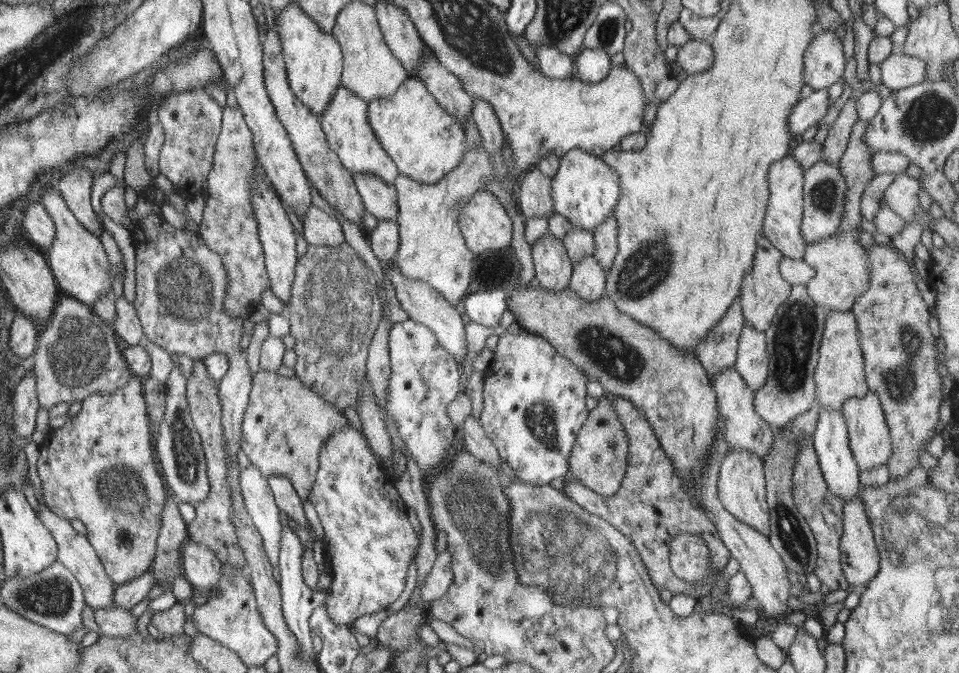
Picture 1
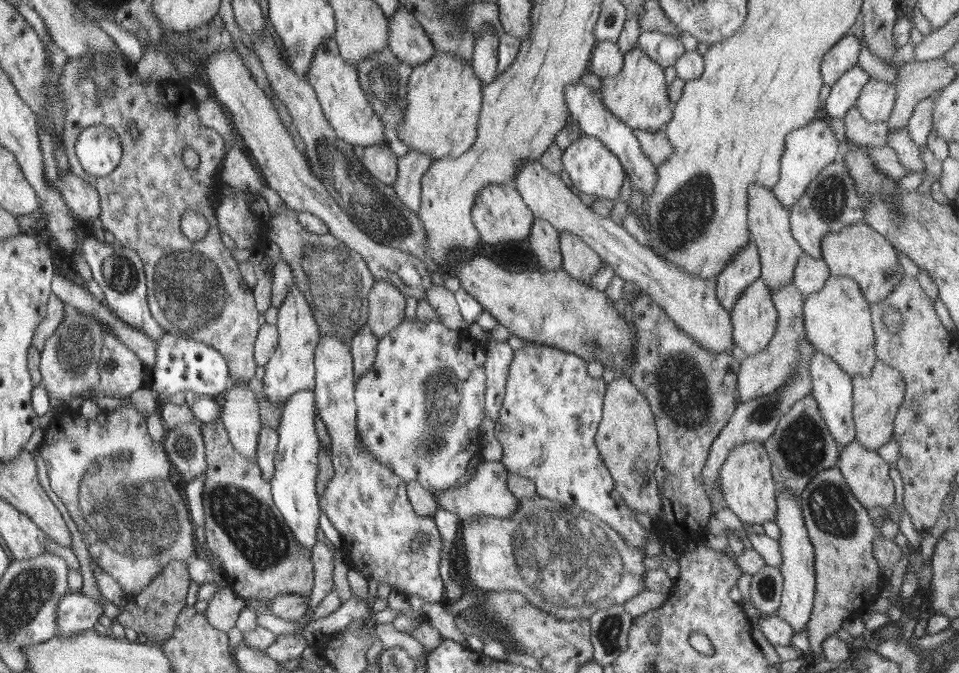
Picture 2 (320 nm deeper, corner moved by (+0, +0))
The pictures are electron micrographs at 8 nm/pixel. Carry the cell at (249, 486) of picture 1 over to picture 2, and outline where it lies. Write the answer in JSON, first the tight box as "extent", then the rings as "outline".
{"extent":[220,382,262,459],"outline":[[[234,382],[225,394],[220,419],[234,450],[248,458],[256,459],[262,424],[257,394],[249,383]]]}

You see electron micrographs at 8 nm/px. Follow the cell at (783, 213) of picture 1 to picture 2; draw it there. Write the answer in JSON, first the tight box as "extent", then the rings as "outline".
{"extent":[771,114,840,209],"outline":[[[822,114],[806,126],[796,129],[785,138],[785,149],[779,166],[779,179],[771,190],[788,209],[804,194],[808,185],[824,168],[839,159],[840,141],[830,129],[829,119]]]}

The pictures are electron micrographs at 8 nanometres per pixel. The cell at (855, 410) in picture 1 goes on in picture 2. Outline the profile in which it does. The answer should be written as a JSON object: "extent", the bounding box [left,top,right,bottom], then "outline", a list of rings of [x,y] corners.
{"extent":[853,362,906,451],"outline":[[[876,362],[868,378],[854,376],[853,384],[853,419],[855,422],[855,440],[867,450],[877,451],[892,439],[894,419],[903,403],[906,384],[902,374],[896,368]]]}

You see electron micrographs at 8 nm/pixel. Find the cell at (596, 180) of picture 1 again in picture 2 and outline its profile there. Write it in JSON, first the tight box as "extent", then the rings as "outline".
{"extent":[562,134,625,200],"outline":[[[581,134],[562,155],[565,180],[576,192],[590,194],[597,199],[616,200],[624,184],[625,170],[620,159],[601,140]]]}

